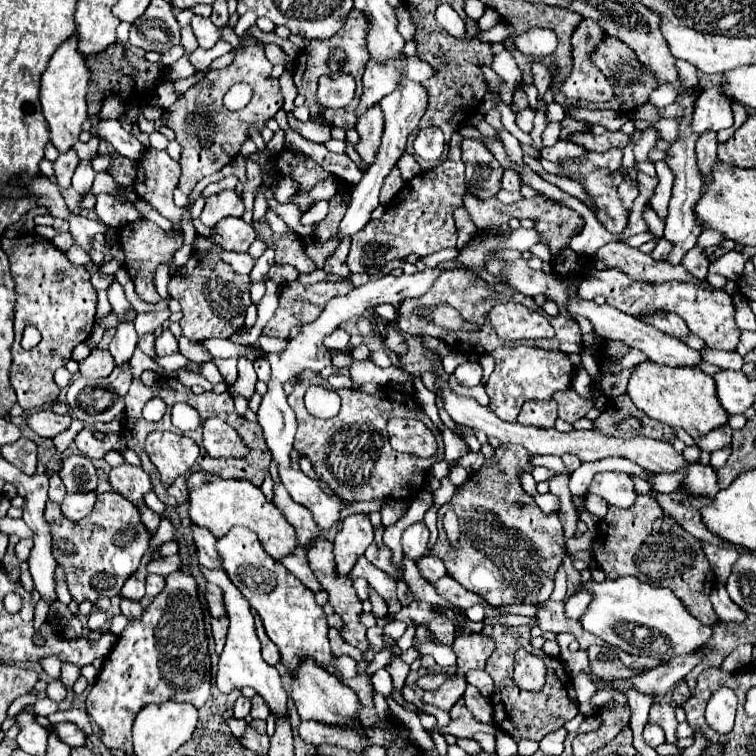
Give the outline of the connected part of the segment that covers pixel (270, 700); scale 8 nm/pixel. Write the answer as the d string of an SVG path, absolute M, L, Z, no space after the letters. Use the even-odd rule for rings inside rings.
M199 565L199 571L207 579L207 583L213 583L213 585L221 587L223 601L225 601L225 611L227 611L227 619L229 619L227 643L225 643L225 649L219 655L219 663L217 663L217 675L215 675L217 689L221 693L231 693L233 689L241 689L241 687L247 685L247 687L255 689L255 693L265 699L265 703L269 705L271 715L287 717L287 693L281 687L281 679L279 679L277 669L271 667L271 665L267 665L263 661L263 657L261 657L261 645L259 645L259 639L255 635L251 605L235 589L235 585L229 581L229 577L227 577L227 573L223 569L205 569L205 567Z

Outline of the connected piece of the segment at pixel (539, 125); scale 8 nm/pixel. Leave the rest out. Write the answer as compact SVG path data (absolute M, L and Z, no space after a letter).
M539 101L539 109L537 109L537 113L535 113L535 127L533 127L533 131L531 131L531 137L533 137L533 143L535 143L535 147L537 149L541 149L541 133L543 133L543 129L545 129L545 125L547 125L547 119L545 119L545 101Z

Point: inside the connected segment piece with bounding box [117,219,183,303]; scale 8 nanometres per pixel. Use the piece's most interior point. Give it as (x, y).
(145, 245)

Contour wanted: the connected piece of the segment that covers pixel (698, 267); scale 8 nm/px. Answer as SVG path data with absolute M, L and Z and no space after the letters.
M693 247L681 261L681 265L685 267L687 273L691 273L693 277L705 281L707 279L707 265L709 265L709 259L703 255L703 249L699 247Z

